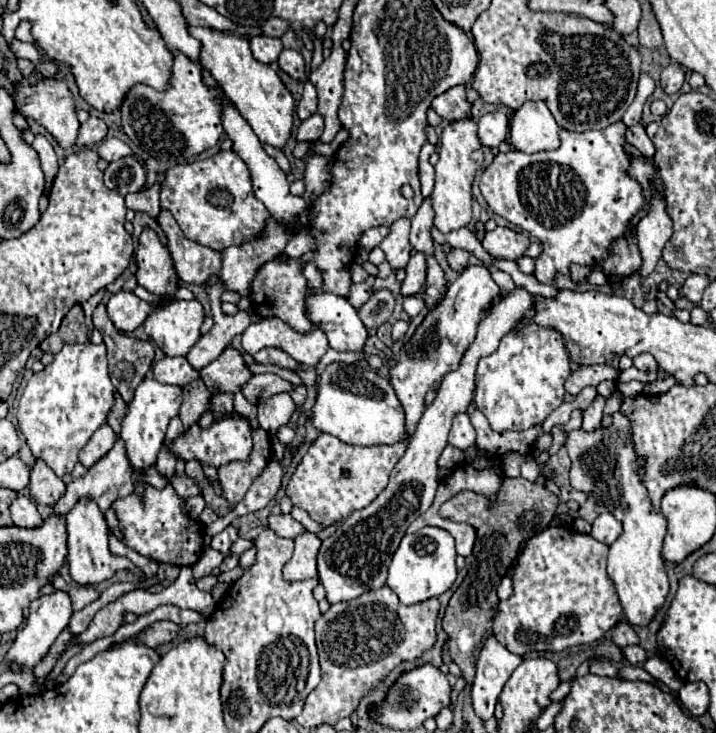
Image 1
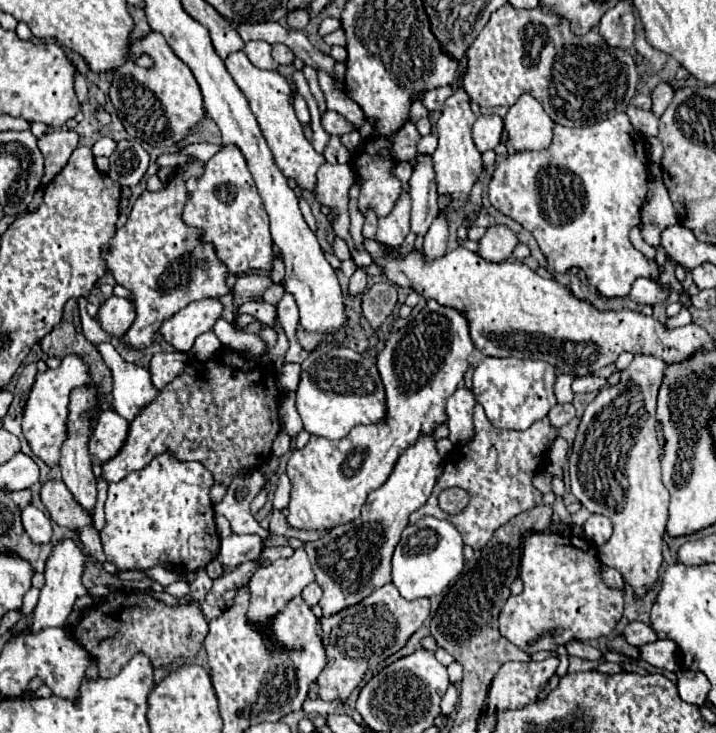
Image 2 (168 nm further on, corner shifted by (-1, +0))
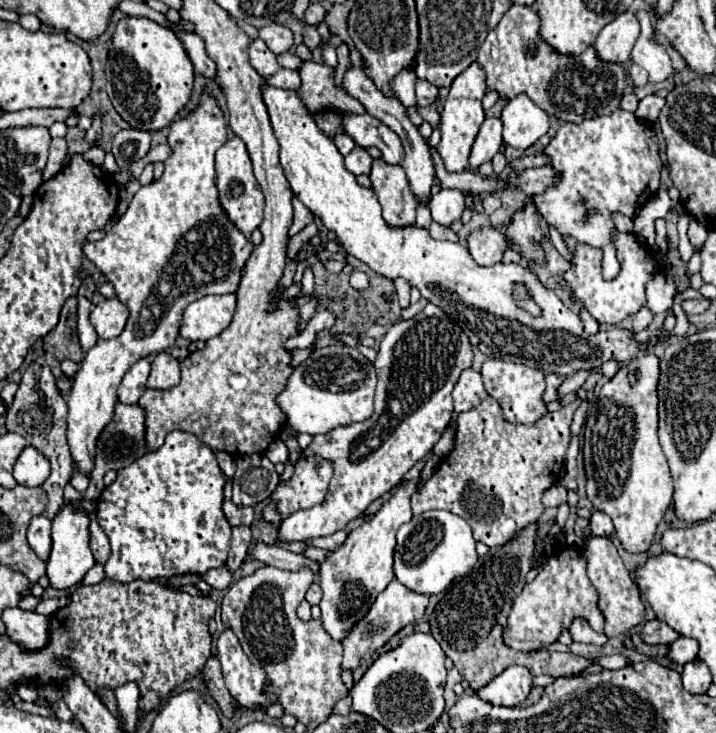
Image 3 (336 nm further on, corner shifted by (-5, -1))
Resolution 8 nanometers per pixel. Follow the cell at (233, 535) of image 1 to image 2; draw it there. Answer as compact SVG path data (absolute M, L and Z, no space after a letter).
M261 469L257 471L239 471L233 479L233 483L227 487L227 493L221 503L215 505L217 513L223 513L233 533L245 535L245 533L259 533L261 538L266 539L272 536L268 529L263 529L251 515L249 505L255 495L265 487L265 475Z

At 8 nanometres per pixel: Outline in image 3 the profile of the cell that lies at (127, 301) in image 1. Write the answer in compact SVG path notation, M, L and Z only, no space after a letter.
M117 298L99 302L91 312L91 324L95 326L99 338L117 338L123 332L127 318L129 308Z

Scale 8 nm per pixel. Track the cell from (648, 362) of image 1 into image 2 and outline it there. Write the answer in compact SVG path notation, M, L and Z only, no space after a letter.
M637 355L627 369L621 371L621 379L617 385L607 385L599 391L599 395L587 405L581 425L577 431L577 439L573 443L573 453L569 457L571 467L571 493L581 501L585 509L591 513L603 513L613 521L611 539L599 547L599 559L621 571L625 583L629 583L637 595L643 595L657 579L661 567L661 543L667 525L667 507L669 507L669 491L661 483L661 467L659 467L659 441L655 431L655 403L657 391L663 379L665 361L653 355Z

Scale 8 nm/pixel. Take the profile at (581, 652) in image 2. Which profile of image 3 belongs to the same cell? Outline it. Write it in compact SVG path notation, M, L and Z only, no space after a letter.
M573 620L569 632L571 632L573 642L587 642L587 644L595 644L595 646L601 646L605 642L605 636L593 632L593 628L589 628L589 624L585 620Z

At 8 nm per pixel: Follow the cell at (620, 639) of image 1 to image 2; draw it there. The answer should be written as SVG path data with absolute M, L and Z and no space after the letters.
M633 621L625 627L625 639L635 645L635 647L643 647L651 641L657 641L657 633L651 629L651 625L647 623L641 623L641 621Z

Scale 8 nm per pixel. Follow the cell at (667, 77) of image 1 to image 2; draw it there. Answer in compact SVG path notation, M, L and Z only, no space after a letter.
M669 83L657 85L657 87L653 89L653 93L651 93L651 101L653 101L651 113L653 113L655 117L661 117L663 111L667 109L667 105L671 103L671 99L673 99L673 89L671 89L671 85L669 85Z

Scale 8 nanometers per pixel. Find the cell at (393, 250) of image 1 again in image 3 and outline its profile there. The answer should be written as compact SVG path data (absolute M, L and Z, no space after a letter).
M379 158L373 160L369 178L383 208L383 220L391 228L413 226L417 202L409 190L405 170L401 166L389 166Z

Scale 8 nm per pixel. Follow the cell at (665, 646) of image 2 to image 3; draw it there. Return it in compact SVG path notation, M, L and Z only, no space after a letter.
M683 636L677 638L673 644L669 644L667 658L673 664L685 666L687 662L691 662L691 660L697 658L697 642L693 638L683 638Z

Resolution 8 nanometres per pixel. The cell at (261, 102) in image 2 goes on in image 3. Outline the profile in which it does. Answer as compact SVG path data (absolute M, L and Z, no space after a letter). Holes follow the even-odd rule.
M263 80L261 94L263 94L263 102L267 106L269 118L271 118L273 132L275 132L279 146L281 146L279 160L281 160L281 166L285 170L285 178L289 180L295 196L315 216L319 216L329 230L333 230L337 234L339 242L343 244L343 248L347 250L349 256L355 256L357 260L365 262L373 272L377 272L385 278L391 278L391 280L405 278L409 282L409 286L417 288L425 300L429 300L431 304L439 306L443 312L453 316L453 320L457 320L457 324L461 324L463 332L469 336L469 342L475 348L479 348L485 356L497 358L497 360L513 360L513 362L519 362L519 364L525 364L531 368L539 368L545 374L549 374L549 370L551 370L559 376L571 376L579 370L587 370L587 372L599 370L601 364L609 362L609 360L629 362L639 354L641 344L633 338L633 330L627 330L623 326L609 326L607 330L599 330L597 334L587 336L583 330L581 318L569 306L565 306L559 300L559 296L553 290L549 290L531 268L521 266L521 264L503 264L503 262L493 264L493 266L479 266L471 258L469 250L463 244L433 240L427 230L421 230L417 226L389 228L381 216L381 206L377 202L375 192L369 188L361 188L357 184L355 176L349 170L345 170L341 152L337 150L333 140L317 128L315 120L311 118L309 110L305 108L305 104L297 96L297 92L275 88L275 86L267 84L267 80ZM515 284L525 284L529 296L541 308L539 316L533 316L527 310L523 310L521 306L517 306L517 302L513 298Z

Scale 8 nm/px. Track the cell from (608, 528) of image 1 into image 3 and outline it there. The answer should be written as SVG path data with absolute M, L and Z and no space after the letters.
M593 512L591 532L593 532L593 536L607 536L609 538L615 532L611 518L607 514L603 514L603 512Z

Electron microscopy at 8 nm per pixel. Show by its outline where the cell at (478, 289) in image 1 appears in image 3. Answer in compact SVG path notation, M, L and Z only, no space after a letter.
M427 304L415 318L395 322L379 344L377 360L373 362L379 382L375 392L375 412L369 420L361 424L351 424L349 428L335 428L329 434L313 436L313 442L303 450L303 458L321 456L333 464L333 478L329 484L329 492L325 502L293 512L279 526L277 538L281 540L307 540L313 536L329 536L337 530L343 530L347 522L355 520L359 514L367 510L367 506L397 486L403 476L411 470L411 466L421 460L441 438L453 414L451 392L457 384L463 370L471 368L473 362L473 346L463 330L457 330L457 324L435 304Z

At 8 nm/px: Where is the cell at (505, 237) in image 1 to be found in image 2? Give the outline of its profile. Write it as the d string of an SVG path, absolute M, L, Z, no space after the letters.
M493 225L487 227L485 235L481 237L477 255L481 255L485 261L507 261L517 243L517 235L509 227Z

